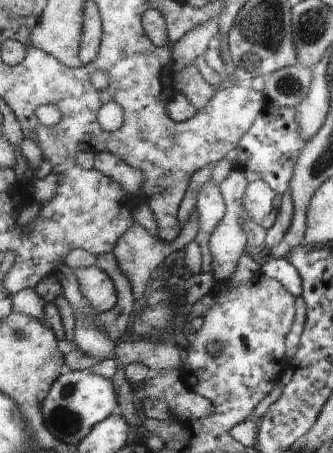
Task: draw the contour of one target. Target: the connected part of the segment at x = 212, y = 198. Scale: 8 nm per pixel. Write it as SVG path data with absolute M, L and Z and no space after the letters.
M210 181L199 191L196 197L196 211L199 213L199 233L197 233L194 241L202 256L200 271L210 273L210 249L208 242L226 211L219 186L213 185Z

